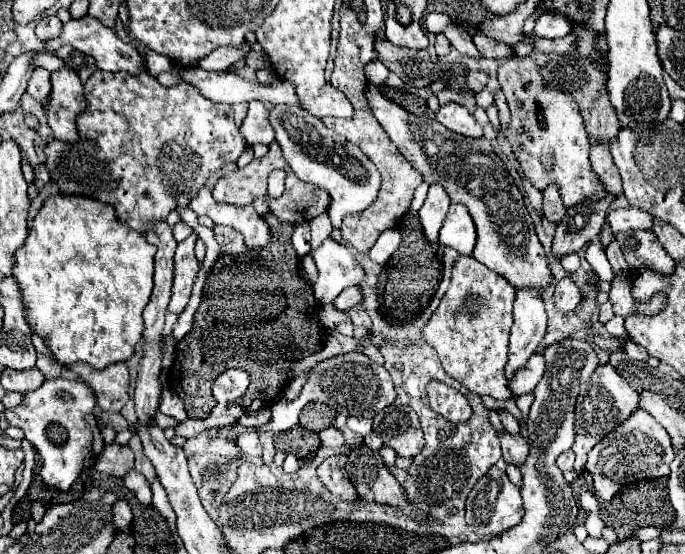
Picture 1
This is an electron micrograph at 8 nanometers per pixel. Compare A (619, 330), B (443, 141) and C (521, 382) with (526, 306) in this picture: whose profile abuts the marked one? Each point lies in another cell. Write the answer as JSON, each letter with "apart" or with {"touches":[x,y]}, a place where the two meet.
{"A":"apart","B":{"touches":[529,289]},"C":{"touches":[522,365]}}

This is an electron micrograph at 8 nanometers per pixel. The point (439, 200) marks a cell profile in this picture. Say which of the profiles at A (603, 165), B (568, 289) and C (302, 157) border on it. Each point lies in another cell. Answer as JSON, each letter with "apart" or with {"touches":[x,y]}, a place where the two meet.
{"A":"apart","B":"apart","C":"apart"}

